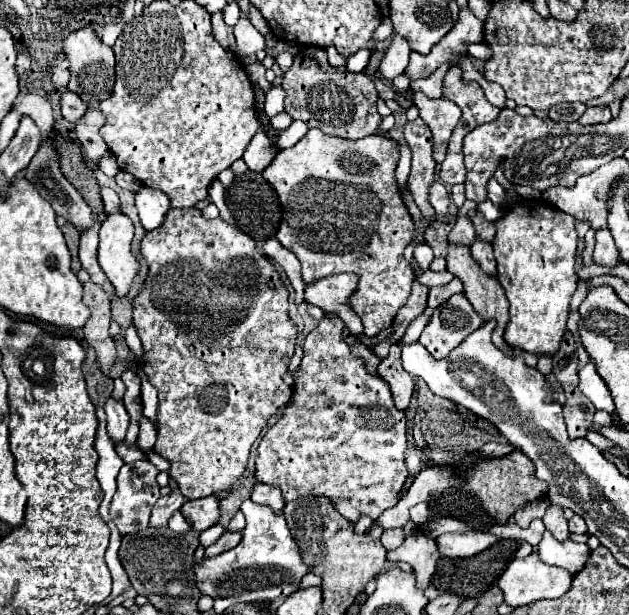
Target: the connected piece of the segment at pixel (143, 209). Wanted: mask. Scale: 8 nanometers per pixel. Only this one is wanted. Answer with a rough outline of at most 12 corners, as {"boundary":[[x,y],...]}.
{"boundary":[[141,186],[135,206],[145,230],[161,226],[169,200],[155,188]]}

